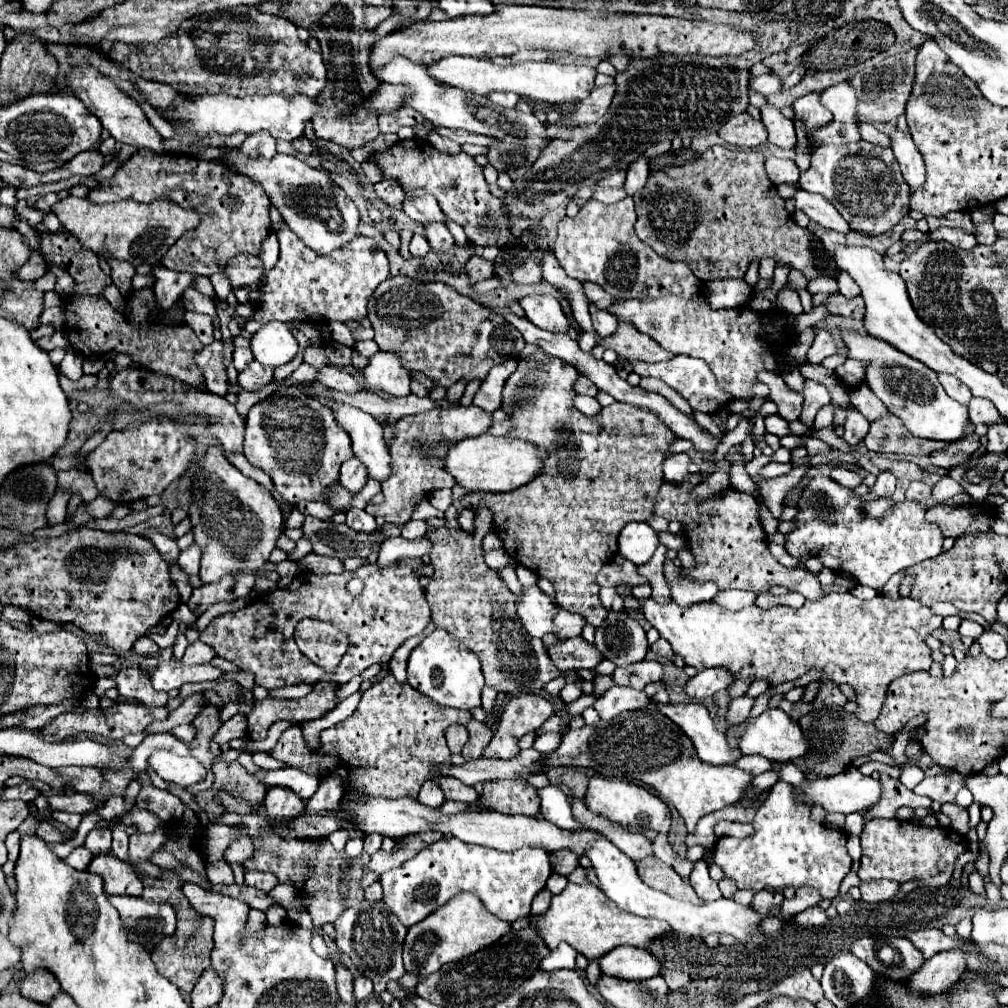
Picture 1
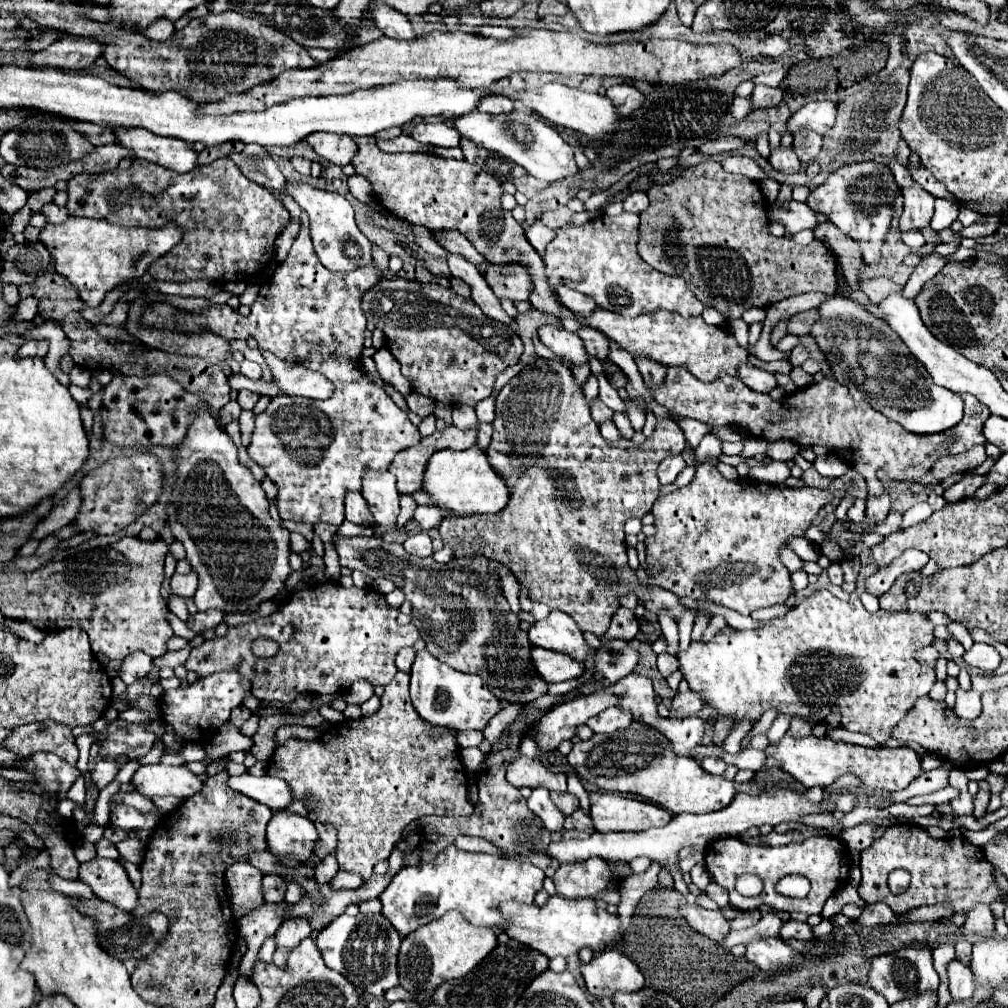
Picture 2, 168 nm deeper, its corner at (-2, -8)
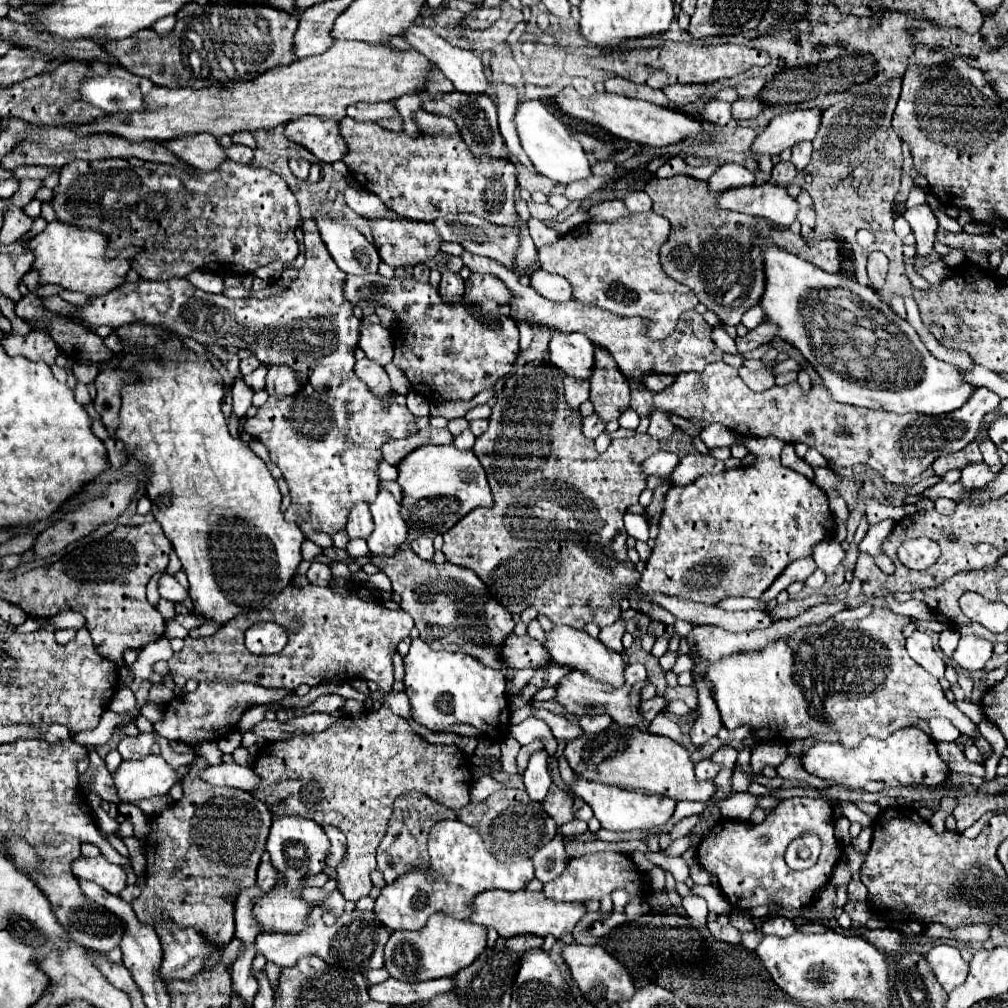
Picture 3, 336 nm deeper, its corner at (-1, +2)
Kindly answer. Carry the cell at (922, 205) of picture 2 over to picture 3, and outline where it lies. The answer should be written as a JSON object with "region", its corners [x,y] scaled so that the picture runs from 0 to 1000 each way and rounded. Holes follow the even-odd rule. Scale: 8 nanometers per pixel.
{"region":[[[915,203],[911,207],[899,207],[897,217],[903,221],[909,235],[909,251],[913,255],[921,255],[927,247],[927,233],[931,227],[931,219],[923,207],[923,203]]]}

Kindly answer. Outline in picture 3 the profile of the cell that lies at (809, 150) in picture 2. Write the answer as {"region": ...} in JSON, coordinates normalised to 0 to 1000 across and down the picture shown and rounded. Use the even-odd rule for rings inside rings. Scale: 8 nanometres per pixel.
{"region":[[[796,140],[796,142],[786,146],[786,162],[788,162],[792,172],[796,172],[798,166],[804,162],[804,154],[806,154],[806,142],[804,140]]]}

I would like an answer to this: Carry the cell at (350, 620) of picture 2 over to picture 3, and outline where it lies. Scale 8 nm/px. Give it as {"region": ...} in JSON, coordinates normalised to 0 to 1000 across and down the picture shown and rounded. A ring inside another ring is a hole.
{"region":[[[306,578],[304,582],[292,582],[286,580],[264,604],[256,608],[246,608],[238,610],[226,618],[222,618],[210,632],[200,632],[200,634],[188,634],[185,632],[183,644],[179,648],[173,648],[173,652],[167,654],[169,668],[159,670],[153,668],[149,670],[149,678],[157,680],[169,674],[171,670],[181,670],[185,674],[194,674],[194,676],[220,676],[220,678],[232,678],[232,676],[244,676],[252,680],[260,680],[264,684],[294,684],[298,680],[315,680],[321,676],[345,676],[345,674],[361,674],[361,676],[371,676],[375,680],[375,686],[381,688],[381,699],[387,699],[389,705],[401,713],[407,713],[407,697],[401,688],[391,688],[389,686],[389,648],[391,642],[407,630],[407,624],[411,622],[411,616],[405,608],[401,606],[389,606],[383,604],[377,596],[359,596],[353,592],[353,588],[347,588],[343,592],[331,588],[327,582],[315,582]],[[254,616],[270,616],[280,620],[286,626],[286,638],[276,650],[266,650],[266,652],[256,652],[250,650],[242,642],[242,628],[244,624],[254,618]]]}

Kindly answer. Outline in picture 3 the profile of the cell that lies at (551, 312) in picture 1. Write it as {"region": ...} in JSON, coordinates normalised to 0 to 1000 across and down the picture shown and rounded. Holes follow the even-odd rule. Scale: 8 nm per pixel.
{"region":[[[548,330],[546,360],[562,374],[585,378],[589,366],[589,342],[577,330]]]}

